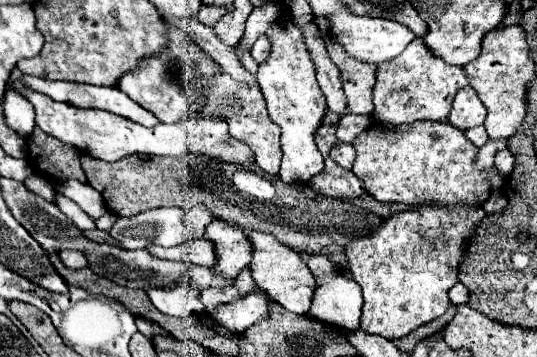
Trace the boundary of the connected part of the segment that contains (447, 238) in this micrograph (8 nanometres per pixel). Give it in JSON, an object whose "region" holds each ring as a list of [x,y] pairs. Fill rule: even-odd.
{"region":[[[418,205],[408,211],[398,211],[392,217],[384,219],[374,235],[364,239],[354,239],[346,245],[346,259],[354,281],[362,287],[364,307],[360,317],[360,329],[370,335],[380,335],[386,339],[398,339],[414,331],[416,327],[440,317],[450,307],[448,291],[458,283],[458,273],[462,261],[468,257],[470,237],[476,233],[476,227],[486,217],[482,207],[472,205]]]}

